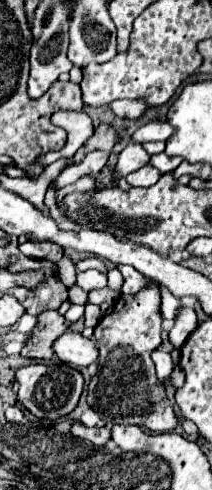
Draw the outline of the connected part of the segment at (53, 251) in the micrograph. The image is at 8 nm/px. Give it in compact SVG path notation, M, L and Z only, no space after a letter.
M27 240L27 242L23 242L21 246L19 246L19 250L25 254L25 256L29 256L29 258L35 258L35 260L49 260L49 262L53 262L53 264L57 264L59 260L61 260L61 256L63 256L63 248L59 246L59 244L55 244L55 242L31 242L31 240Z

